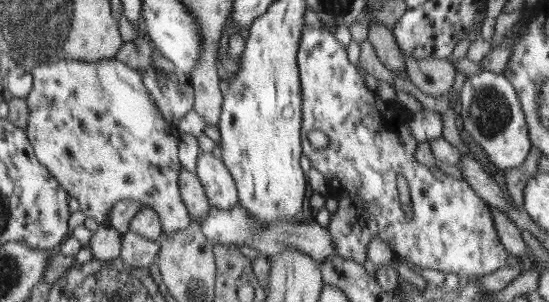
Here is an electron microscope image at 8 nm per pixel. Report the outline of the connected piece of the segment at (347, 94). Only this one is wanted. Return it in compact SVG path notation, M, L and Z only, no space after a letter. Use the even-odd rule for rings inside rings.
M304 24L302 26L303 36L300 38L300 47L298 54L298 64L299 64L299 77L303 80L303 95L304 95L304 108L303 108L303 139L304 139L304 155L310 159L312 166L320 171L324 177L326 177L326 182L330 188L329 194L338 199L338 210L331 216L330 223L328 225L328 231L332 235L332 241L334 241L334 254L342 257L343 259L348 259L356 263L364 264L368 256L368 243L372 242L372 237L376 237L381 241L384 241L390 250L392 250L395 256L400 256L400 258L407 259L416 266L420 268L433 268L434 270L440 270L444 273L454 273L466 280L476 281L480 275L488 275L494 271L498 271L500 267L506 267L508 264L508 257L510 254L507 252L507 249L503 246L503 241L500 240L499 230L496 228L496 224L492 221L491 215L488 213L488 202L484 202L480 198L479 194L475 192L473 188L470 188L470 185L464 181L462 178L453 179L451 176L444 174L444 172L439 172L438 169L431 167L428 168L426 165L418 163L414 159L414 152L416 151L416 146L418 140L412 136L411 125L408 124L410 121L411 114L405 108L400 108L400 112L392 112L392 106L388 106L383 99L378 98L378 94L374 94L374 90L370 92L362 80L360 80L360 74L358 70L348 62L346 58L346 50L339 40L336 40L335 35L326 31L324 29L313 28ZM312 130L320 130L324 132L329 138L329 144L322 149L316 149L310 143L308 139L308 132ZM402 174L407 180L408 188L410 191L410 199L412 208L412 218L410 220L405 218L404 213L401 210L399 193L397 189L397 176Z

